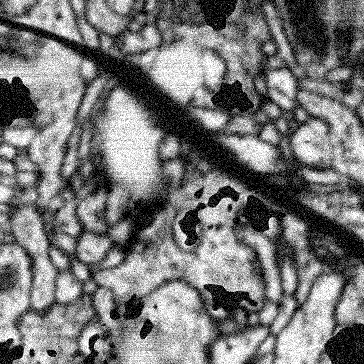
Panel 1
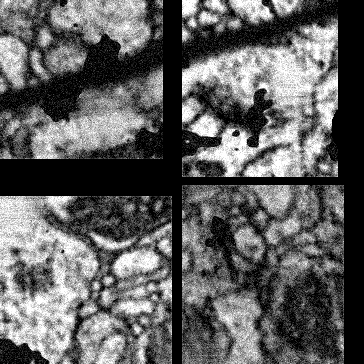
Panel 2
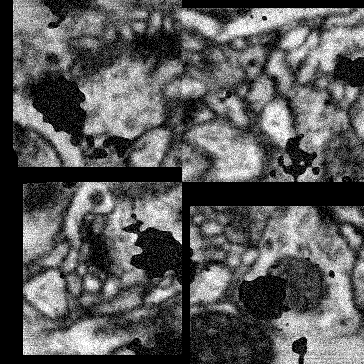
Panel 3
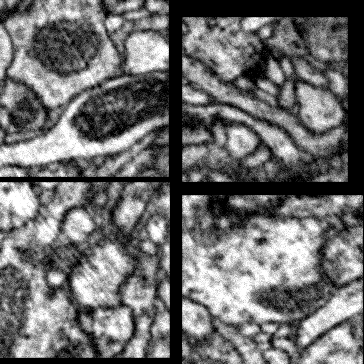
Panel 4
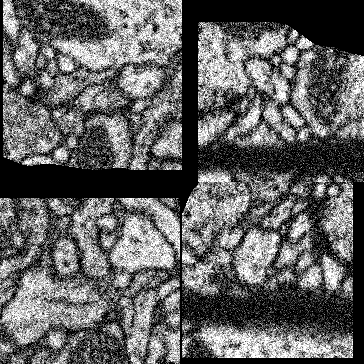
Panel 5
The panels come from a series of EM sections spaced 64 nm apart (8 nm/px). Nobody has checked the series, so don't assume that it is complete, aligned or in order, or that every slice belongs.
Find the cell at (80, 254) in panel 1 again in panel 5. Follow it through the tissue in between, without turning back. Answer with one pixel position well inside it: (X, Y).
(65, 257)

